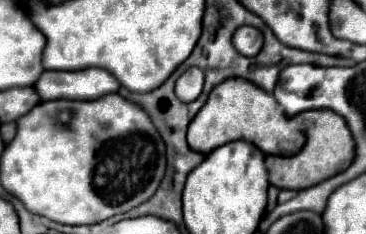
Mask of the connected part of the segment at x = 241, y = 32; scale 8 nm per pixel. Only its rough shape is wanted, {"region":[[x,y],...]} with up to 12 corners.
{"region":[[253,26],[235,30],[232,43],[242,55],[255,56],[263,34]]}

